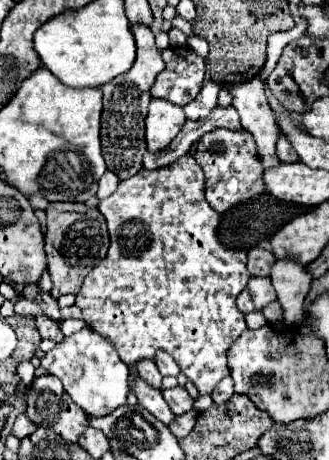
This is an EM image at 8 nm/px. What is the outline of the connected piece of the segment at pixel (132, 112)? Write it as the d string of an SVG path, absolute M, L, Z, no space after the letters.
M130 24L130 30L136 40L136 62L134 66L122 74L120 78L114 78L112 82L106 82L102 86L104 92L104 112L102 112L102 156L106 160L106 166L110 172L114 172L120 180L134 176L138 170L142 170L142 154L146 152L146 140L144 140L144 118L150 102L150 86L154 84L156 76L164 70L164 60L160 56L160 50L154 44L154 34L144 24Z

